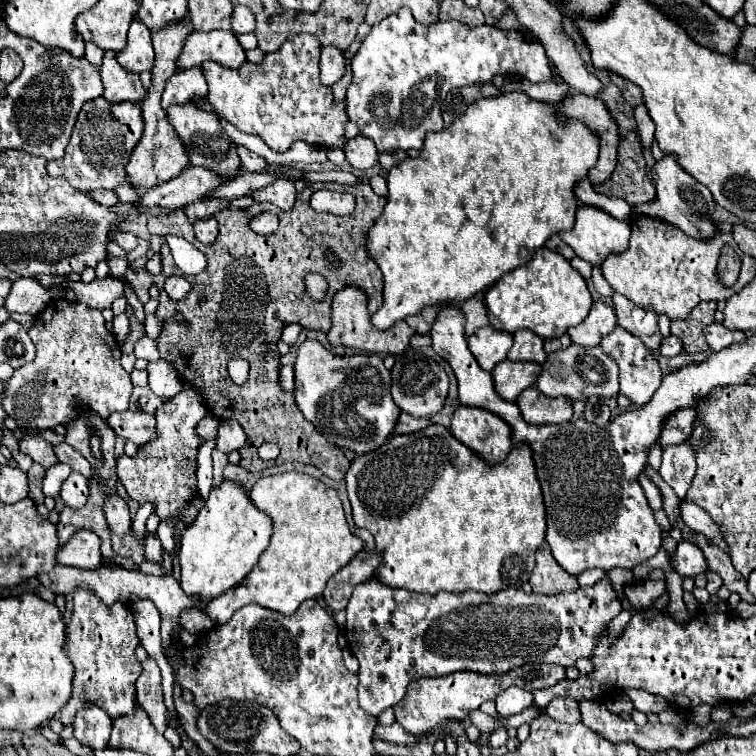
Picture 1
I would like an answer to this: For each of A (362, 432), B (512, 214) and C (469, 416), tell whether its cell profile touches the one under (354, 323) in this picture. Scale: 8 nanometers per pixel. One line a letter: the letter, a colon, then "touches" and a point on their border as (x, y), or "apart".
A: touches (370, 352)
B: touches (383, 329)
C: apart

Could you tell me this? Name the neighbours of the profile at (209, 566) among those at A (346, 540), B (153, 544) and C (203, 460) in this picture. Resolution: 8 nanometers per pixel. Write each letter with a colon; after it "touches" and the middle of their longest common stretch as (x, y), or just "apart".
A: touches (259, 554)
B: apart
C: touches (208, 493)

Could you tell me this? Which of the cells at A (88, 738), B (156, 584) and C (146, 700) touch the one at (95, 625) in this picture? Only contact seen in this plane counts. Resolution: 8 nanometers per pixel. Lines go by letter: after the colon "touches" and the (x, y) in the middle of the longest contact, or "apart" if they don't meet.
A: touches (97, 705)
B: touches (101, 598)
C: touches (135, 682)

